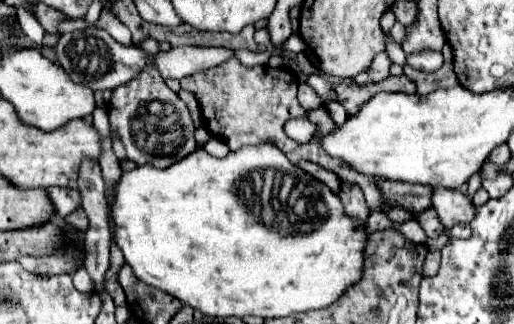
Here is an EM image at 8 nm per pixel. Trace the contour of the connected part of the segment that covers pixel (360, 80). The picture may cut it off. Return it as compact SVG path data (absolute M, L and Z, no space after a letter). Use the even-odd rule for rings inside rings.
M382 52L382 54L378 54L376 58L374 58L374 62L372 62L372 66L366 70L366 72L362 72L362 74L358 74L358 76L354 76L352 78L352 82L356 82L356 84L368 84L368 82L380 82L380 80L384 80L390 72L390 60L388 60L388 56Z

